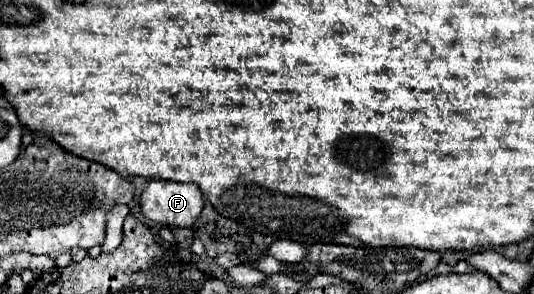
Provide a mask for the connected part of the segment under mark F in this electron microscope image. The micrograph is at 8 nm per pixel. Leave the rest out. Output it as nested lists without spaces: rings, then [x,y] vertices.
[[[150,179],[142,191],[140,207],[142,215],[154,223],[190,227],[204,207],[204,195],[196,183]]]

